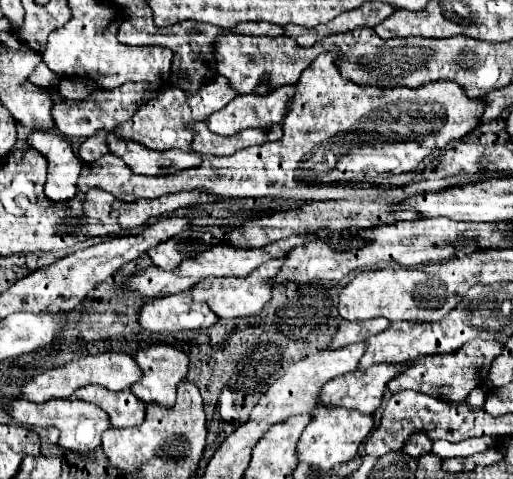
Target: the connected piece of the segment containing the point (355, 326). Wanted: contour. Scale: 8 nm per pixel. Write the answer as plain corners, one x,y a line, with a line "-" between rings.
378,317
378,319
366,319
362,323
358,323
358,321
342,321
338,325
336,335
328,343
328,349
340,349
340,347
352,345
352,343
364,341
366,337
376,335
376,333
388,329
388,325
390,325
390,321
386,321
382,317

